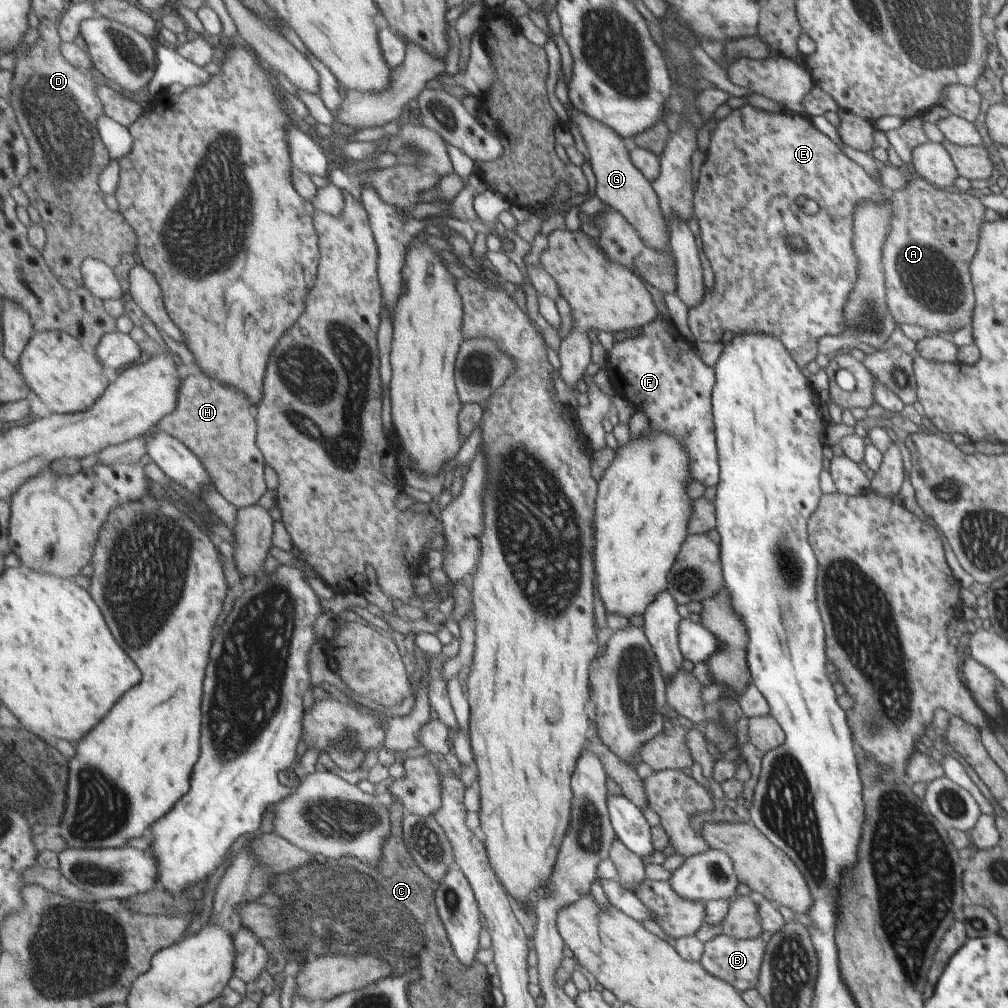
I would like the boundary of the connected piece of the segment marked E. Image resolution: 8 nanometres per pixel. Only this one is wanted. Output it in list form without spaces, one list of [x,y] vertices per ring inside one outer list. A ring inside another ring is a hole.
[[[745,104],[732,110],[725,118],[714,124],[709,136],[709,146],[704,153],[706,160],[700,165],[699,176],[693,194],[693,210],[695,210],[695,218],[697,218],[699,228],[699,245],[709,261],[714,278],[710,292],[703,286],[704,293],[701,300],[688,308],[687,324],[695,341],[714,343],[721,340],[723,332],[731,332],[734,336],[759,334],[759,332],[775,334],[775,338],[783,338],[783,346],[787,346],[787,350],[791,350],[790,357],[795,358],[795,362],[799,362],[799,366],[805,368],[818,354],[817,340],[821,336],[841,334],[846,325],[843,305],[856,277],[856,256],[851,246],[853,207],[860,200],[882,203],[886,201],[886,198],[882,194],[877,181],[868,172],[863,172],[858,163],[847,155],[841,154],[839,149],[824,133],[821,134],[819,130],[815,130],[815,127],[811,126],[807,116],[787,110],[774,113]],[[797,196],[806,196],[814,200],[818,206],[816,214],[807,215],[803,213],[801,208],[795,205]]]

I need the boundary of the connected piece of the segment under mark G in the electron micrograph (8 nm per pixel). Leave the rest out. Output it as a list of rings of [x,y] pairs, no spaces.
[[[571,108],[571,115],[588,150],[591,170],[596,180],[594,191],[597,198],[607,207],[623,215],[647,247],[653,247],[656,251],[670,250],[668,243],[670,230],[660,210],[658,195],[650,182],[647,182],[643,174],[633,166],[630,158],[627,158],[627,150],[621,137],[606,124],[590,119],[573,108]]]

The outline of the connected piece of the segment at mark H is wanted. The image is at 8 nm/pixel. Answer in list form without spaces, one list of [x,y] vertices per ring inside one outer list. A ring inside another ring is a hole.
[[[200,372],[185,379],[178,394],[176,409],[162,418],[151,434],[103,449],[97,454],[96,464],[137,464],[139,458],[147,453],[146,440],[157,431],[165,431],[194,451],[209,468],[216,489],[241,510],[257,505],[261,496],[267,492],[266,458],[256,441],[258,430],[257,405],[253,405],[239,389],[224,385]]]

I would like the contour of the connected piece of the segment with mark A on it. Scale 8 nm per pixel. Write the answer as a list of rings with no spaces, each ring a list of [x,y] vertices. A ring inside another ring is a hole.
[[[912,174],[907,186],[892,196],[894,224],[882,246],[886,305],[899,324],[917,324],[927,333],[955,332],[971,322],[973,292],[969,284],[969,260],[975,254],[983,205],[971,191],[953,194],[935,190]]]

